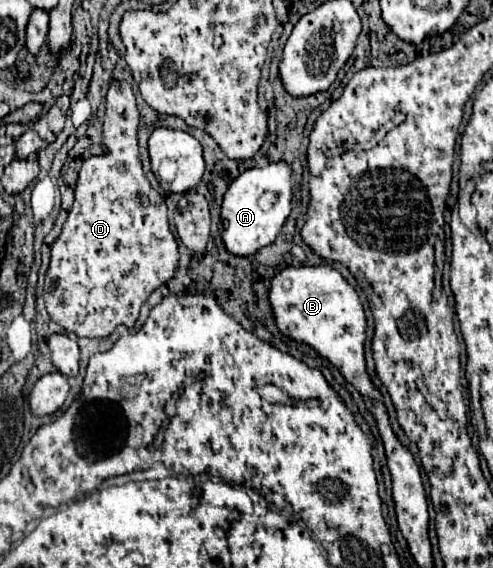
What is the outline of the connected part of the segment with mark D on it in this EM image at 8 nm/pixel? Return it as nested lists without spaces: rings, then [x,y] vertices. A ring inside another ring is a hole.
[[[115,80],[107,92],[107,112],[103,122],[103,154],[87,158],[81,166],[75,202],[63,224],[61,236],[51,246],[51,264],[45,276],[45,306],[49,318],[85,338],[107,338],[119,324],[133,326],[139,308],[153,290],[173,278],[179,266],[179,246],[169,228],[167,204],[163,196],[149,184],[137,146],[139,110],[129,82]]]

